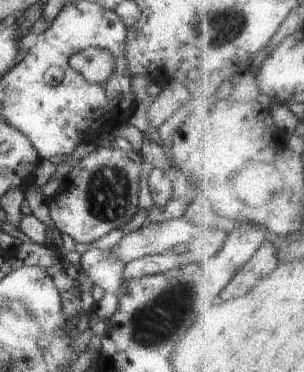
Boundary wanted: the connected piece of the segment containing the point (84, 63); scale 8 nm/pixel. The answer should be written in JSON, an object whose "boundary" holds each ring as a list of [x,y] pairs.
{"boundary":[[[100,45],[87,47],[68,61],[90,83],[106,83],[114,73],[114,56]]]}

